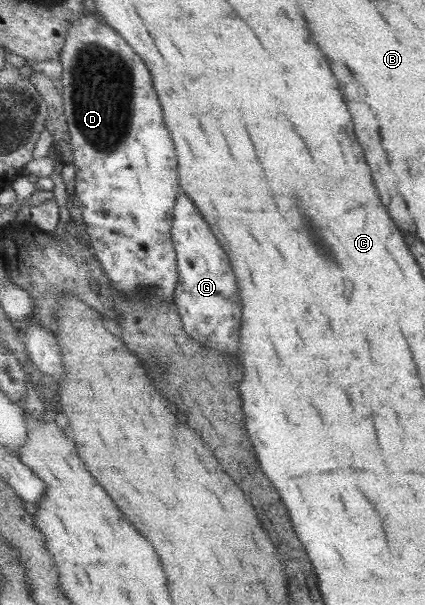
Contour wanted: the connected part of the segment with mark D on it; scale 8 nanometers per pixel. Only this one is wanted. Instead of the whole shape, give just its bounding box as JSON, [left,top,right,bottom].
[61,16,182,306]

